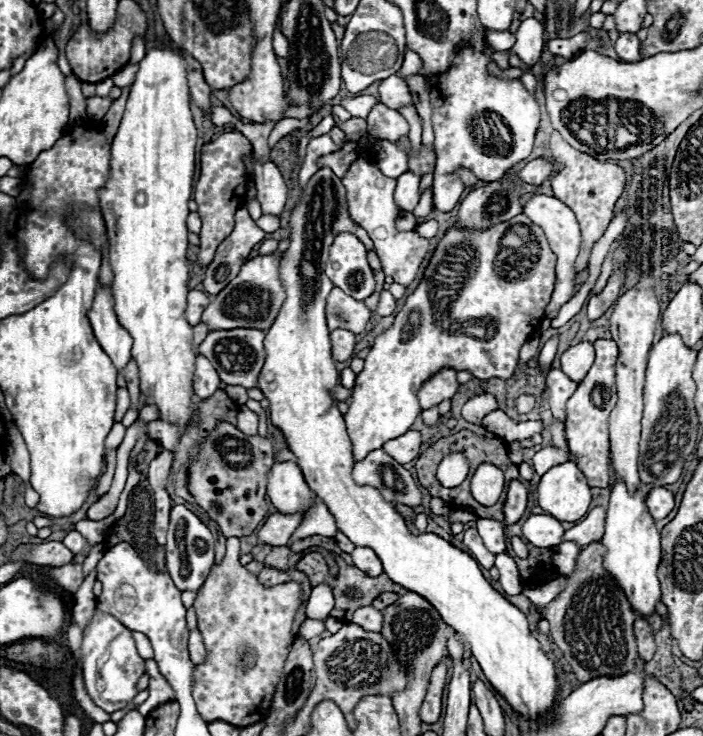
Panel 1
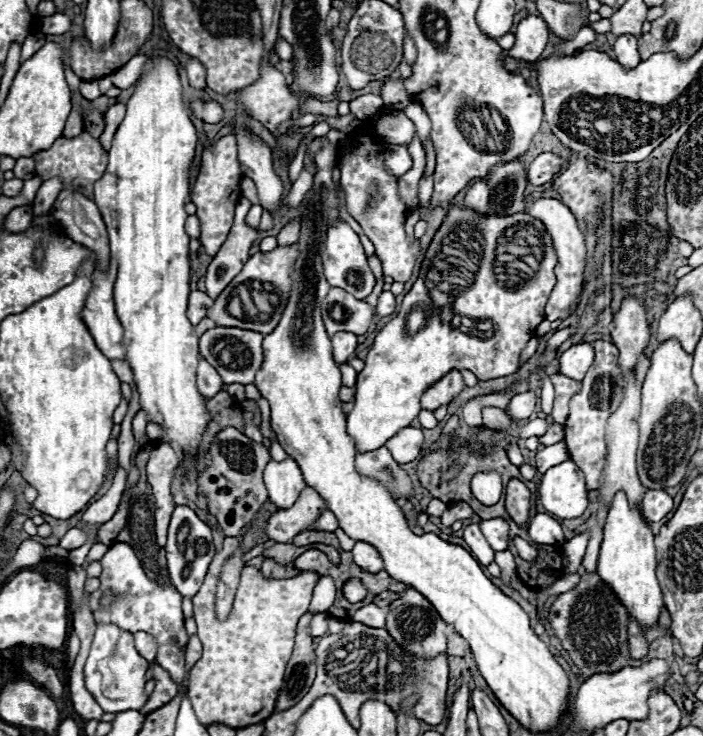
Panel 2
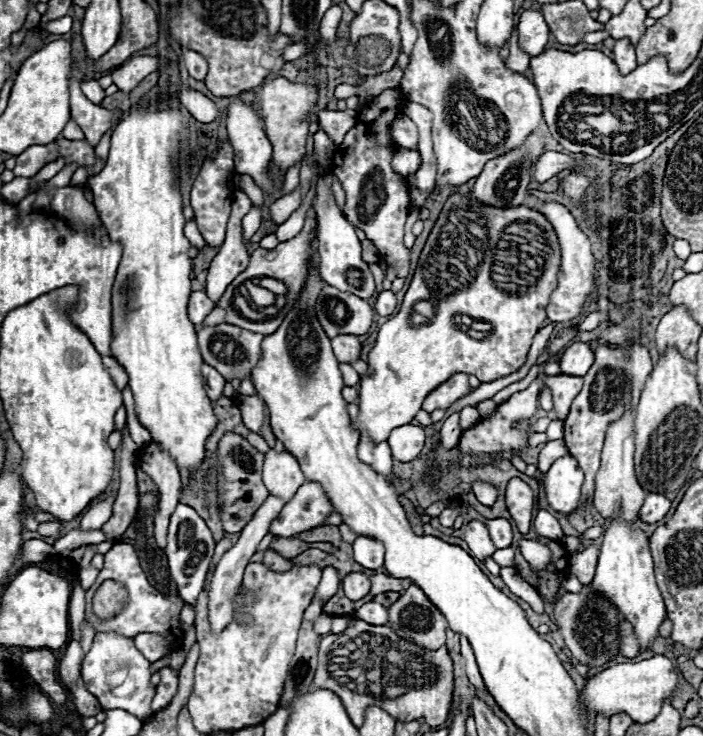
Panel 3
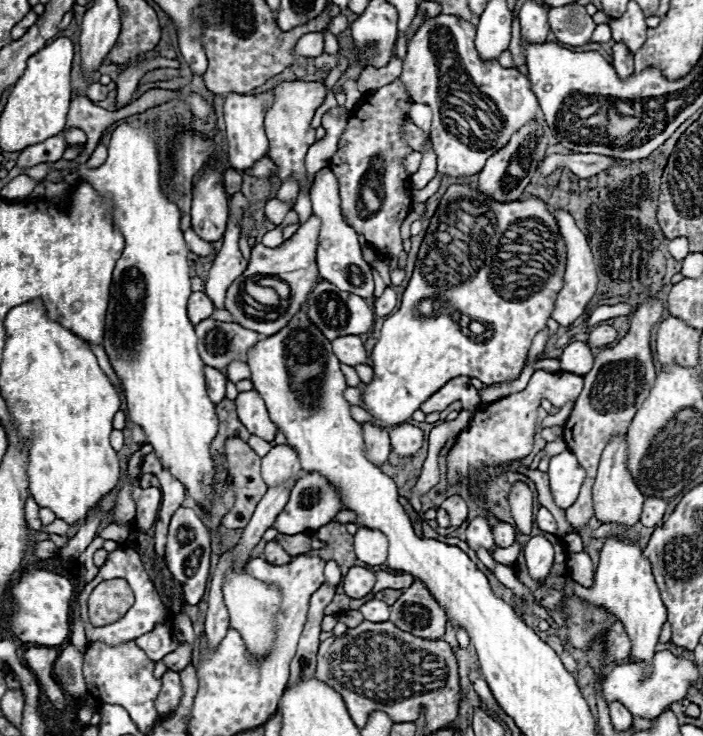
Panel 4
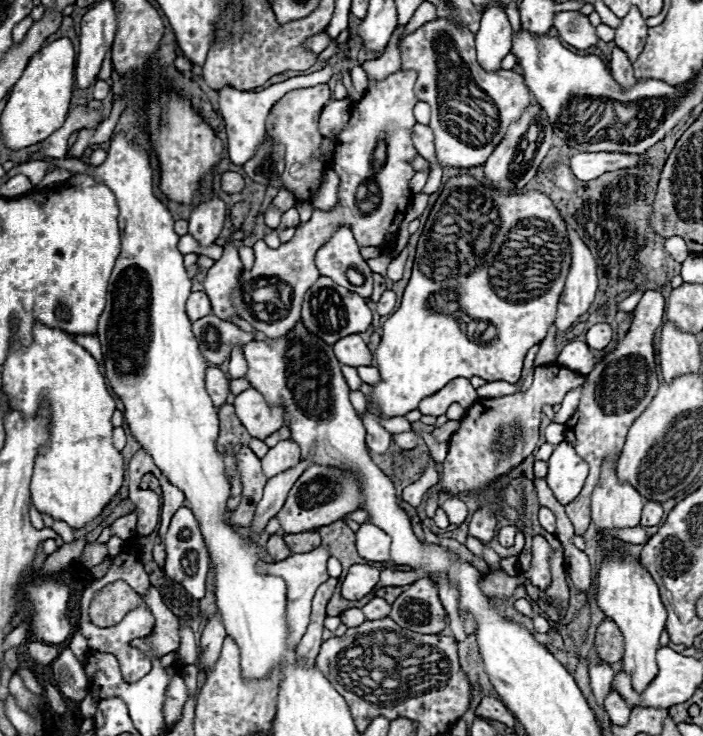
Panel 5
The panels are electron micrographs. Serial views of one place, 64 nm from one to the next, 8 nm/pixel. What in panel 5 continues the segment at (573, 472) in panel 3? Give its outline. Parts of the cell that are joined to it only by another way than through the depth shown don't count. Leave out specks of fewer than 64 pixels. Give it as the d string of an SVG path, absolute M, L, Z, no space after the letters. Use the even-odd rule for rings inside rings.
M564 440L554 448L554 454L548 460L548 486L552 488L556 500L566 506L582 490L588 476L586 462L574 452L574 448Z

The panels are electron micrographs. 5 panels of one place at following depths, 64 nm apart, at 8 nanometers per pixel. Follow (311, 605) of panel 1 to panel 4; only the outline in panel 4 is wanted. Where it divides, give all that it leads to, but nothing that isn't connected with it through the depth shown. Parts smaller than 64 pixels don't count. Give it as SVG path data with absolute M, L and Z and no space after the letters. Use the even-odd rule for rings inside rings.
M326 562L326 568L324 568L324 582L328 584L328 586L338 586L340 584L340 580L342 580L342 574L340 574L340 568L338 568L338 564L336 562Z

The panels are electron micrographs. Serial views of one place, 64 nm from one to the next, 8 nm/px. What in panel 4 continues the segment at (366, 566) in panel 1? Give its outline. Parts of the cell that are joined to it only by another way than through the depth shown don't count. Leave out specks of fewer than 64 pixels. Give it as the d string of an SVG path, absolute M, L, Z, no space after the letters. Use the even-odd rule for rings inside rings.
M360 528L354 536L354 552L356 558L366 566L380 566L386 562L386 536L382 532L374 532L368 528Z

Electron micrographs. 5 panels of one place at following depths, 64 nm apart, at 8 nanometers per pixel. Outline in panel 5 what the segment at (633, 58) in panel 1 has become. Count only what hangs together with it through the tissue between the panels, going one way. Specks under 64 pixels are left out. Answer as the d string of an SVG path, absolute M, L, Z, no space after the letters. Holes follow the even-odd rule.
M614 48L612 50L612 58L610 58L610 70L612 70L612 76L618 84L622 84L624 88L630 88L630 84L636 82L634 78L634 72L632 72L632 64L626 56L626 52L622 48Z

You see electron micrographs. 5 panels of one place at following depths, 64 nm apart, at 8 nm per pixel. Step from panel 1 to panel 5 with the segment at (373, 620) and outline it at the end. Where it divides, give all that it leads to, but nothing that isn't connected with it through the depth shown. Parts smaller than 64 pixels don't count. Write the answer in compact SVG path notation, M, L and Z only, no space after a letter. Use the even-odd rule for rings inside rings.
M374 598L366 606L362 606L362 612L366 614L368 620L380 620L390 614L390 604L386 604L386 600L382 598Z

